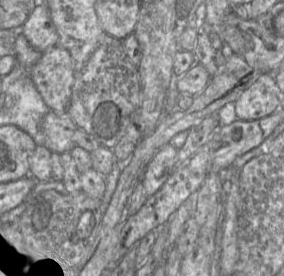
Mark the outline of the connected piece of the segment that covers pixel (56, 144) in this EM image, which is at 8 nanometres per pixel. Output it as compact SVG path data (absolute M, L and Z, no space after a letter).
M50 110L41 121L41 129L45 136L44 146L59 154L71 152L75 146L73 135L77 128L67 113Z

